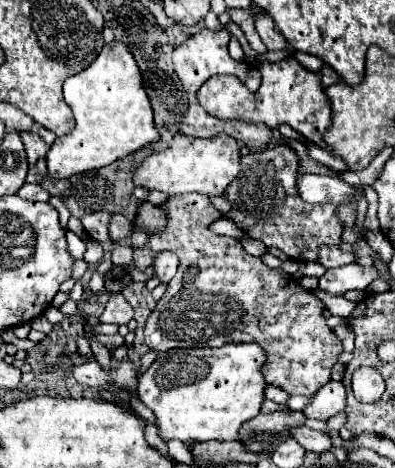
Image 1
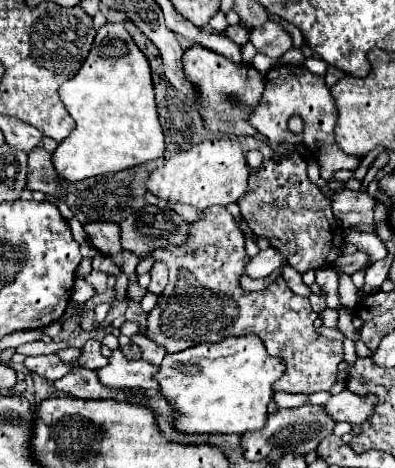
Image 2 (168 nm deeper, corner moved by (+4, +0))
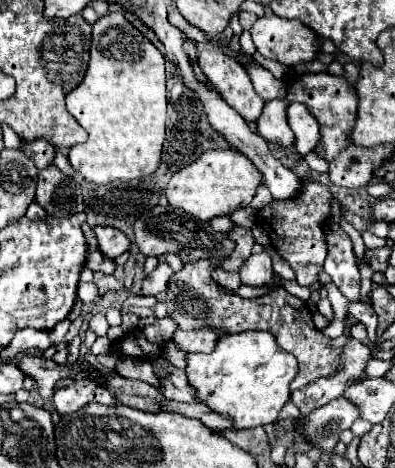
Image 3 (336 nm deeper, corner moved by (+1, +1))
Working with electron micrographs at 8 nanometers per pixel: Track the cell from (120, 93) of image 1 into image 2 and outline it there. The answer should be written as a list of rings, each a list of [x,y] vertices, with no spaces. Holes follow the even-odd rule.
[[[106,23],[98,29],[82,69],[60,87],[60,99],[76,121],[76,129],[52,155],[54,167],[64,179],[84,181],[96,175],[118,173],[164,155],[150,63],[124,25]]]

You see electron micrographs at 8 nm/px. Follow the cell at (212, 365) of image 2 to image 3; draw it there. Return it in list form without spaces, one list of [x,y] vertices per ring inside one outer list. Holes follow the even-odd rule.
[[[241,332],[241,334],[229,334],[217,340],[215,350],[209,354],[187,354],[187,378],[189,384],[197,390],[195,396],[207,404],[217,414],[227,414],[233,420],[235,430],[243,428],[255,428],[255,426],[267,426],[277,422],[277,416],[285,402],[289,400],[289,382],[297,374],[297,358],[285,350],[281,350],[273,338],[271,332]]]

